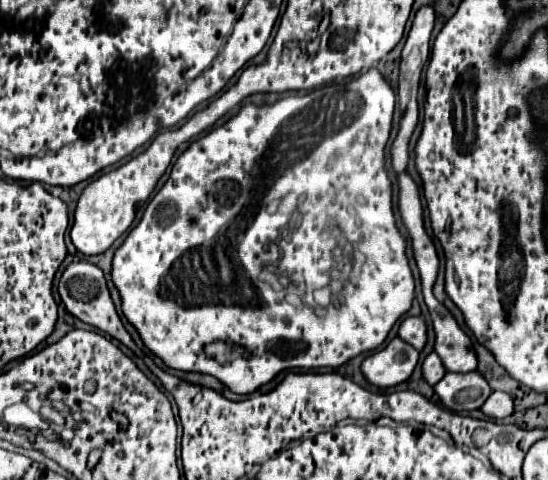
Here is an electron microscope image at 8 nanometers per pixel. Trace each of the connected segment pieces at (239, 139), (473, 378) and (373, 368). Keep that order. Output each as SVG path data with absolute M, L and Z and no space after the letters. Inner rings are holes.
M369 70L355 80L349 82L349 92L347 92L347 82L339 84L327 84L323 88L317 88L305 96L287 96L273 106L253 106L245 104L239 114L235 114L231 120L227 120L223 126L213 128L209 134L197 138L173 164L173 170L169 174L169 180L165 186L151 198L141 222L129 232L125 242L117 248L115 258L113 258L113 282L117 290L121 292L121 310L127 316L127 320L137 328L141 334L145 346L155 352L169 368L175 370L185 370L185 372L203 372L219 378L231 392L235 394L249 394L257 390L259 386L267 384L279 370L283 368L323 368L323 366L341 366L353 356L375 350L377 346L383 344L387 338L389 328L393 326L395 320L399 320L409 308L411 300L415 296L415 284L411 276L409 262L405 258L405 238L395 226L395 216L393 216L393 206L391 206L391 180L387 178L387 172L383 168L383 150L389 138L391 130L391 118L393 118L393 108L395 108L395 94L391 86L383 80L383 76L377 70ZM333 198L339 200L339 212L341 212L341 222L345 222L345 212L347 212L347 270L353 266L359 266L359 274L355 278L347 280L347 296L345 296L345 308L321 308L313 300L313 290L321 288L321 282L329 284L331 282L331 266L333 254L325 252L323 254L323 222L333 222ZM219 306L227 306L225 312ZM213 340L225 340L231 344L239 344L247 350L245 356L235 358L227 364L221 364L219 360L207 356L203 352L203 344L209 344Z
M447 372L435 386L435 394L439 396L441 404L451 412L471 412L477 410L491 394L491 388L487 386L487 380L483 380L477 372L465 372L455 374Z
M393 338L385 348L369 354L363 360L361 370L371 384L389 388L405 382L411 376L417 360L419 352L413 346L401 338Z

